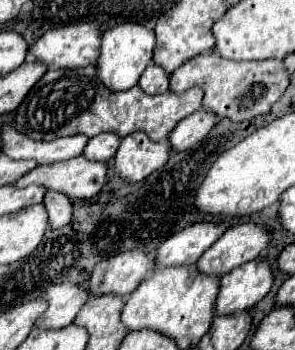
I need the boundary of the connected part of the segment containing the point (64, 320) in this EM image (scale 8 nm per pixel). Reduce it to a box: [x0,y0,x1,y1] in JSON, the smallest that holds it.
[35,283,89,329]

